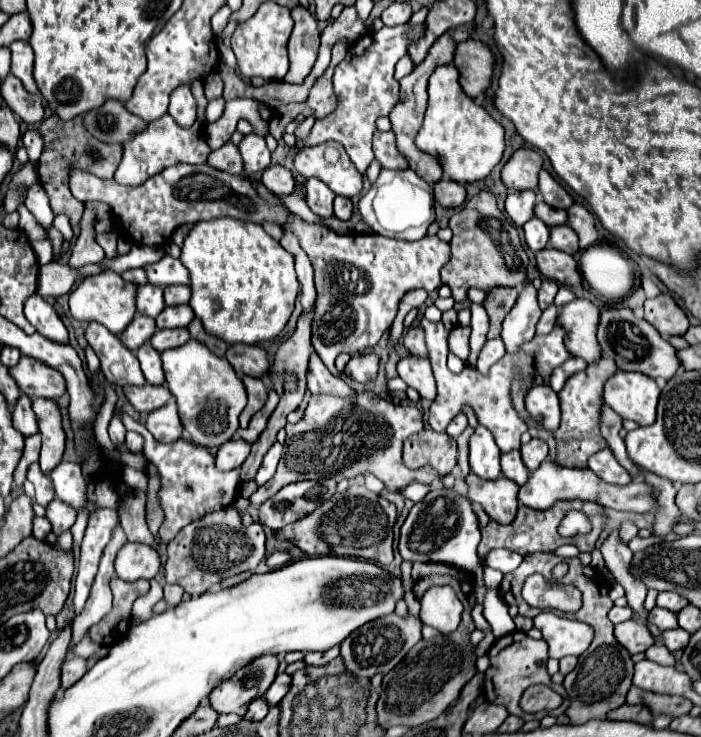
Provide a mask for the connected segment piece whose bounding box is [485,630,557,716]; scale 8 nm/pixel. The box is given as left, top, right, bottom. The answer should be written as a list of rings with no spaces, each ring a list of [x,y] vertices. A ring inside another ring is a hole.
[[[517,630],[517,632],[511,632],[511,634],[495,640],[495,644],[487,652],[487,656],[491,658],[491,666],[487,670],[485,694],[491,702],[503,704],[509,710],[509,714],[521,716],[519,698],[529,686],[545,684],[545,686],[557,690],[557,686],[551,682],[551,676],[547,674],[547,660],[549,657],[548,645],[545,640],[533,640],[525,632]]]

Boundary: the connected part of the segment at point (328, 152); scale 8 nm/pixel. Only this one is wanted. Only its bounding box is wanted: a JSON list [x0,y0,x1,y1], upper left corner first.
[295,142,363,198]

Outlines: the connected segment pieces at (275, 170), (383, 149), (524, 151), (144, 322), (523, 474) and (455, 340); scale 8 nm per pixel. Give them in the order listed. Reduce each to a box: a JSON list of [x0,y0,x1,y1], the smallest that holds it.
[[261,166,295,196],[373,130,407,170],[501,148,543,190],[119,314,155,350],[501,450,529,486],[448,326,471,361]]

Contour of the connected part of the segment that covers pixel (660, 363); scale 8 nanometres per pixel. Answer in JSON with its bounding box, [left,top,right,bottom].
[597,308,681,380]

